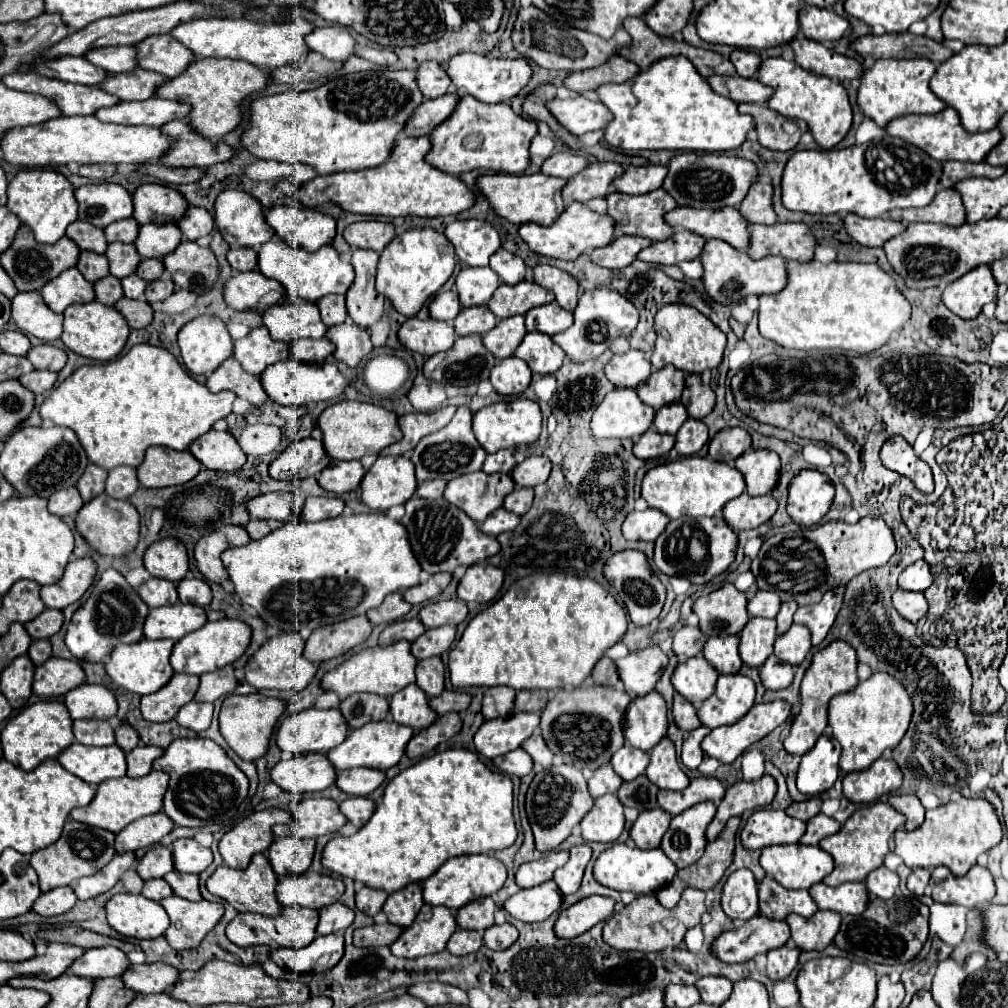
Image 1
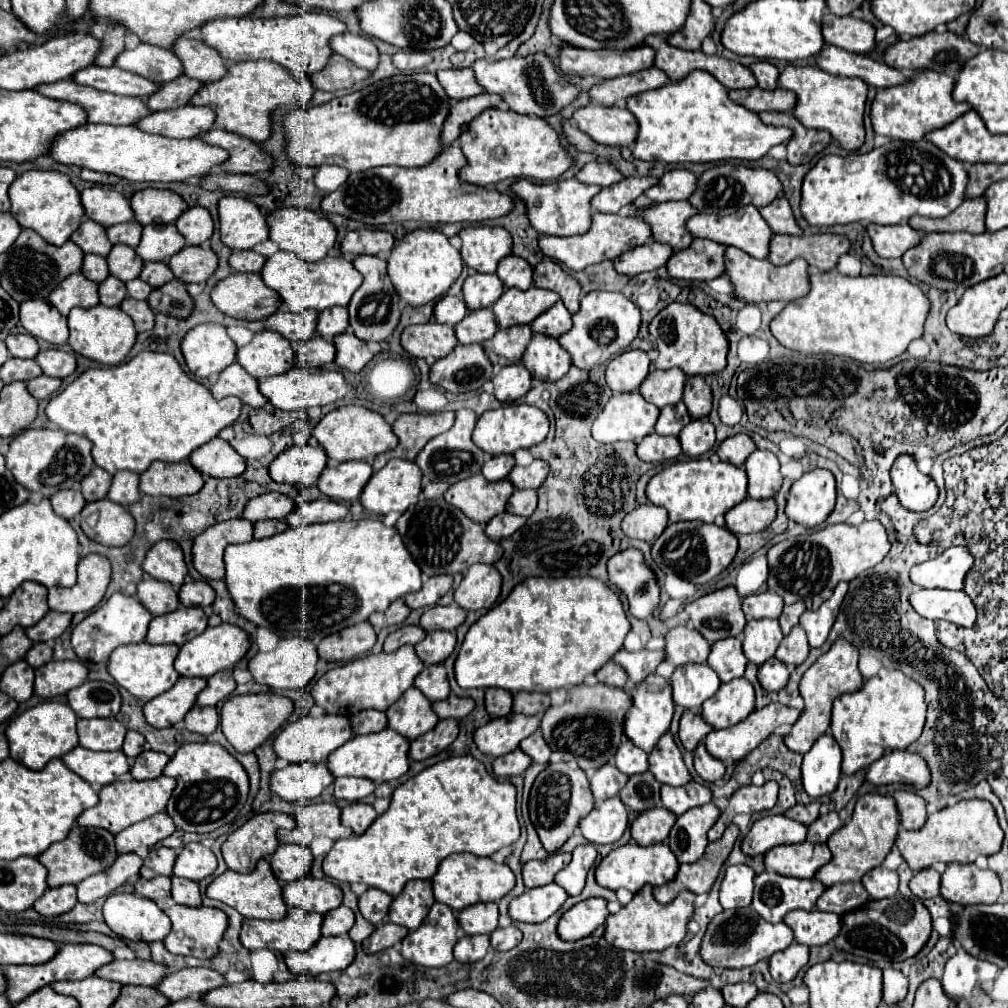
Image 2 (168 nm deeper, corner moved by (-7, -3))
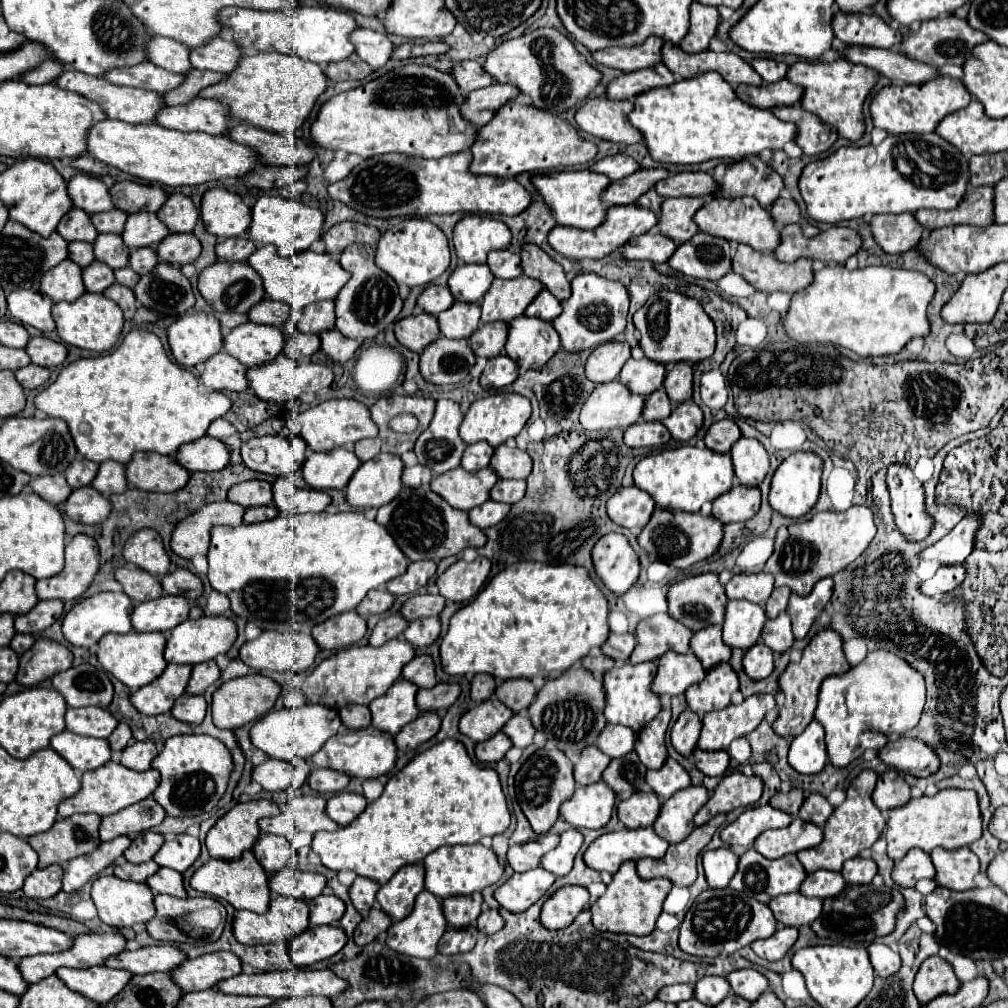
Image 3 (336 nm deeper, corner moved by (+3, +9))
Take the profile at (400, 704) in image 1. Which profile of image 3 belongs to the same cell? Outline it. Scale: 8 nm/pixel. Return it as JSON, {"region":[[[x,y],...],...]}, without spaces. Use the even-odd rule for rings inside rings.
{"region":[[[399,678],[383,696],[369,704],[373,726],[377,730],[397,734],[405,724],[419,716],[415,694],[417,686],[405,678]]]}

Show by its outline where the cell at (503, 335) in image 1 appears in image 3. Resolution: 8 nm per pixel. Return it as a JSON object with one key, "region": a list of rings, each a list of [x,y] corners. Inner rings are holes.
{"region":[[[503,322],[481,324],[477,332],[469,338],[475,356],[485,356],[485,358],[499,356],[503,352],[505,342],[507,342],[507,324]]]}

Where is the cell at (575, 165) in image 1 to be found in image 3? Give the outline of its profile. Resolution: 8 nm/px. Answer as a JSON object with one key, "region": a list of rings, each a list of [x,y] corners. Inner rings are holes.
{"region":[[[615,154],[615,156],[603,158],[603,160],[595,162],[591,168],[601,174],[607,174],[611,180],[621,180],[621,178],[627,178],[627,176],[635,174],[637,170],[641,170],[641,166],[631,156],[625,156],[625,154]]]}

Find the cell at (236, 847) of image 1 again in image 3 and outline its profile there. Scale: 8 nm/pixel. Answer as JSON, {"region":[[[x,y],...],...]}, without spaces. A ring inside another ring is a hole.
{"region":[[[249,800],[235,804],[207,832],[205,846],[211,858],[237,860],[259,838],[257,822],[265,816],[277,816],[279,806],[269,800]]]}

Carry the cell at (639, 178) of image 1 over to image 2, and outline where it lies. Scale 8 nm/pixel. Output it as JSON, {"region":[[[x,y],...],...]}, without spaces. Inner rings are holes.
{"region":[[[669,170],[665,172],[651,190],[645,190],[645,196],[651,202],[667,202],[667,200],[687,200],[695,190],[695,180],[687,170]]]}

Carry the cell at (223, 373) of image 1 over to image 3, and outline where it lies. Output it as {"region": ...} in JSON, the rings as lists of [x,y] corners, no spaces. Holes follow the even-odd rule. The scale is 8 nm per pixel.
{"region":[[[225,350],[211,356],[201,370],[201,382],[207,390],[235,390],[243,392],[249,388],[245,378],[245,366],[237,362],[231,354]]]}

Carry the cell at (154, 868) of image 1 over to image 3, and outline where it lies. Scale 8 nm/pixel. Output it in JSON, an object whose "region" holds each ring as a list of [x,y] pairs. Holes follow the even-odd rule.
{"region":[[[143,832],[139,834],[131,846],[125,850],[125,858],[127,862],[133,862],[133,864],[141,864],[141,862],[147,862],[155,856],[155,852],[161,848],[163,844],[163,836],[161,834],[155,834],[155,832]]]}

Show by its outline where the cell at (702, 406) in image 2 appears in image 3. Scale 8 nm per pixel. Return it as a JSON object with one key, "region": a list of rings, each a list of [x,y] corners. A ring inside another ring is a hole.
{"region":[[[677,362],[663,382],[671,404],[681,404],[691,398],[693,392],[693,370],[687,362]]]}

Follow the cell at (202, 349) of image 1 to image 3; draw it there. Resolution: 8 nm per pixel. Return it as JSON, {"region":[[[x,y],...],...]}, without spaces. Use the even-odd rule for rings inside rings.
{"region":[[[187,312],[167,330],[173,358],[181,366],[197,366],[223,348],[219,320],[205,312]]]}

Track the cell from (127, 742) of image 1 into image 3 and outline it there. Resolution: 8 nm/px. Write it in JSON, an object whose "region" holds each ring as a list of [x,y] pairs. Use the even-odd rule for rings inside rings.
{"region":[[[119,724],[117,728],[115,728],[115,732],[109,736],[109,744],[111,744],[111,750],[113,752],[121,752],[129,742],[131,742],[131,728],[127,726],[127,724]]]}

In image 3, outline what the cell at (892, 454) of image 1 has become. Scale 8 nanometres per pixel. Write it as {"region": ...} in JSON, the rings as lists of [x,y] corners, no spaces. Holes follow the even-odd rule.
{"region":[[[893,464],[887,470],[887,486],[897,530],[901,530],[907,542],[925,540],[933,530],[933,520],[925,508],[923,484],[915,478],[911,468]]]}

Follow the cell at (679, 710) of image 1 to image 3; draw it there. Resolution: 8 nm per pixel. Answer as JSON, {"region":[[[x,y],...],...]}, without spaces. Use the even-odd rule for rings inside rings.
{"region":[[[685,710],[671,728],[671,744],[673,744],[673,748],[681,756],[689,758],[693,754],[693,750],[697,748],[695,744],[697,744],[699,732],[701,732],[701,718],[695,712]]]}

